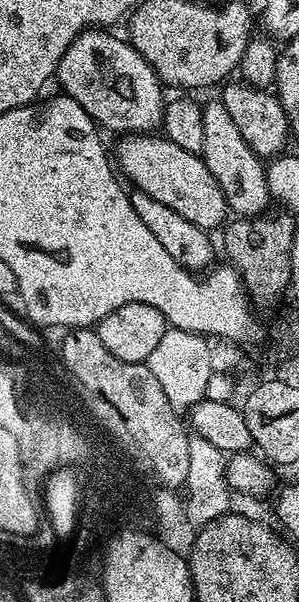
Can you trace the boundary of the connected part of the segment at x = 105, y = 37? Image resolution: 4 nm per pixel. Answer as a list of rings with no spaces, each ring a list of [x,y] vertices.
[[[102,27],[89,28],[83,32],[67,47],[59,63],[57,84],[68,96],[73,104],[79,107],[80,112],[89,114],[100,129],[115,132],[114,134],[151,134],[163,123],[163,110],[165,107],[164,85],[159,75],[153,70],[149,62],[145,62],[133,45],[122,35],[114,36],[114,31],[104,30]]]

